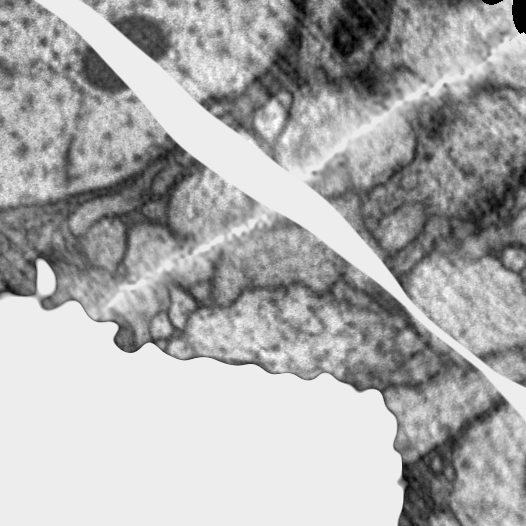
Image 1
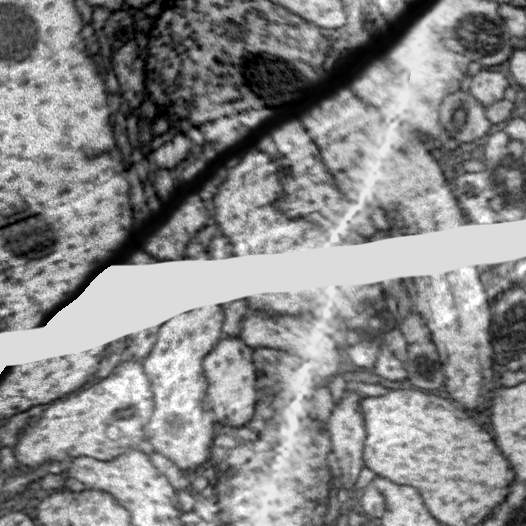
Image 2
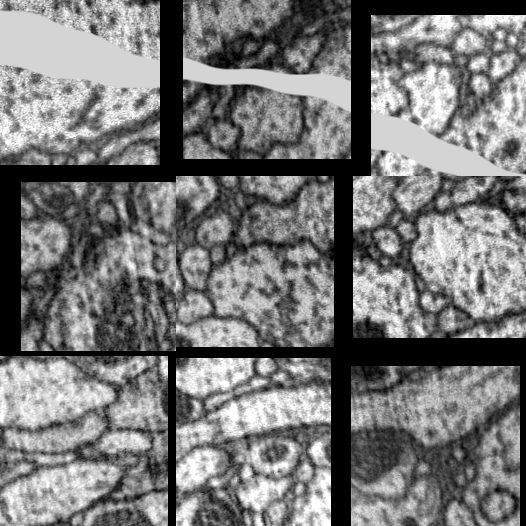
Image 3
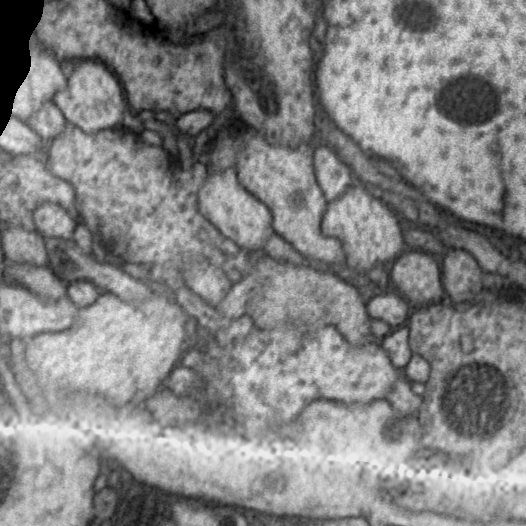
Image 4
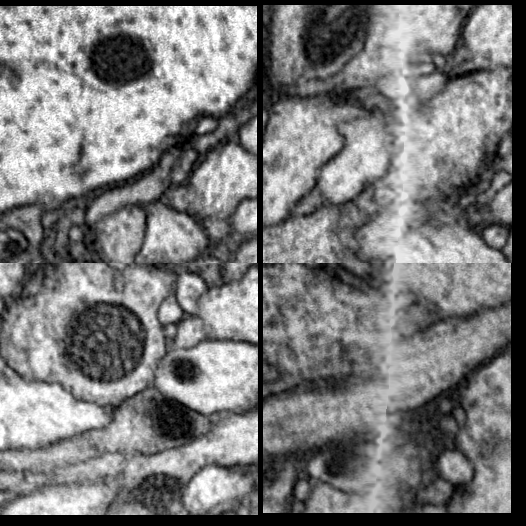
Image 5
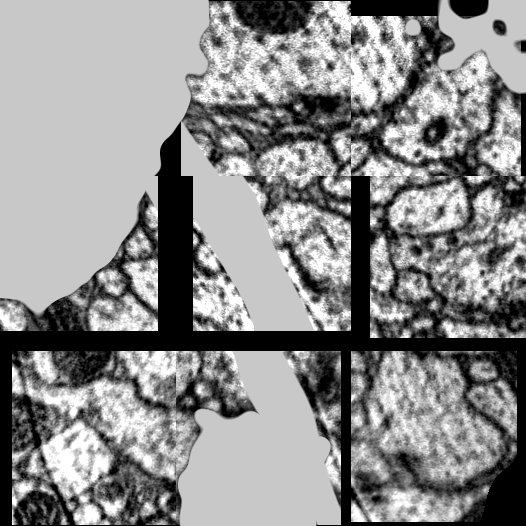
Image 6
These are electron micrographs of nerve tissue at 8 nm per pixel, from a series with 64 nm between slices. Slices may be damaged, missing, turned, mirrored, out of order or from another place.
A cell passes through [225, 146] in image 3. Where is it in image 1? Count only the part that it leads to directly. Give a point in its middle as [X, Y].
[155, 210]

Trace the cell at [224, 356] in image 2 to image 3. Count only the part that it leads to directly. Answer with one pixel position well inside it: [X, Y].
[434, 90]

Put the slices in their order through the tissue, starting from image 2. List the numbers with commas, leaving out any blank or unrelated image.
2, 6, 4, 1, 5, 3

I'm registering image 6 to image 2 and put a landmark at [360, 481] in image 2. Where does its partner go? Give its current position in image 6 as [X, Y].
[464, 355]

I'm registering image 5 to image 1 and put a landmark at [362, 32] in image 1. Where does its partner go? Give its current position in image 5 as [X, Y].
[334, 46]

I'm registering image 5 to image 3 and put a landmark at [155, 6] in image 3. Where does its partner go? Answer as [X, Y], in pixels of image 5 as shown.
[129, 89]

